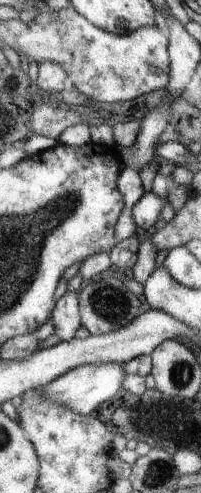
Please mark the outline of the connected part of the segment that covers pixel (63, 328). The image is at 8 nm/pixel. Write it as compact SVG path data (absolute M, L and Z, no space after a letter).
M70 291L65 293L56 302L49 321L56 327L56 336L60 342L76 338L78 331L83 326L78 295L74 292L70 293Z

